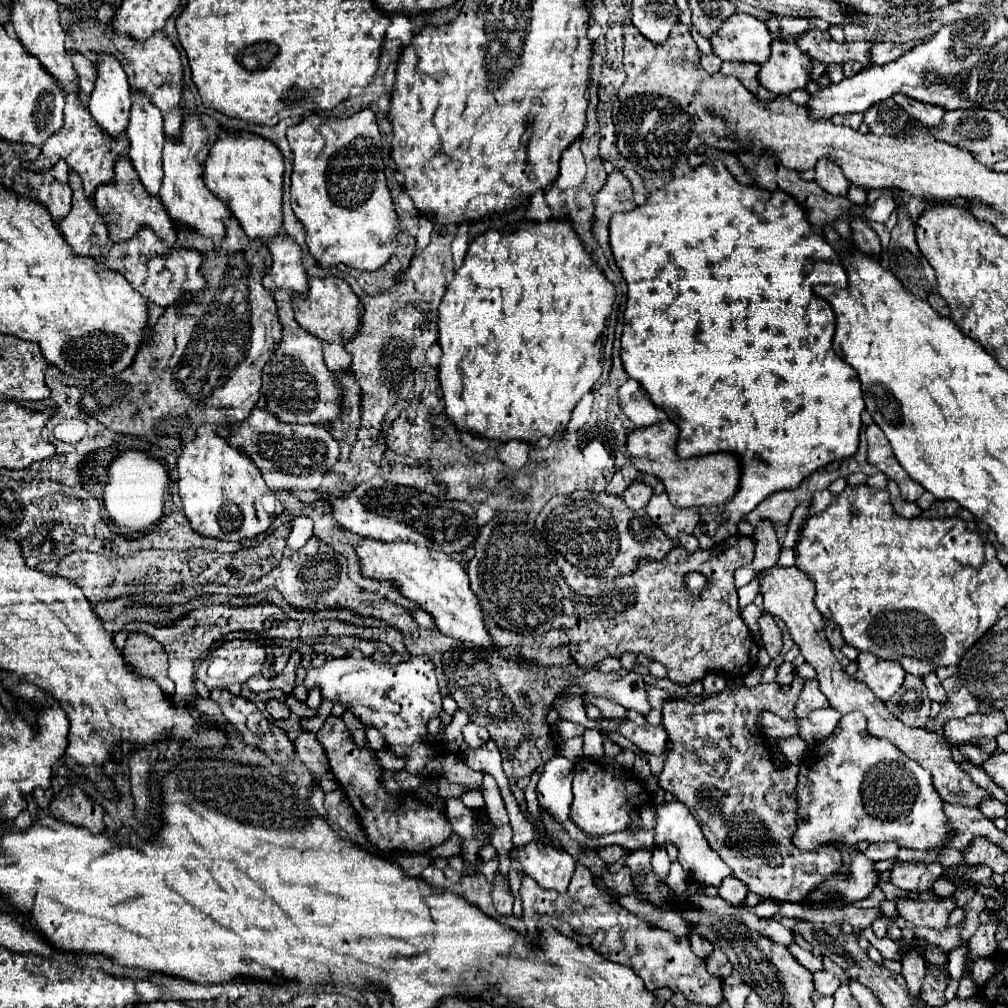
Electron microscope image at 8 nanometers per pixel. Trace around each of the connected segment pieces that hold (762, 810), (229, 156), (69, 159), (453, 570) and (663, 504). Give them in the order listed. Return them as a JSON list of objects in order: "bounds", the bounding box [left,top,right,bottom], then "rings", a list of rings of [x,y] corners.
[{"bounds":[658,676,842,902],"rings":[[[795,676],[791,684],[789,692],[782,692],[782,688],[776,684],[776,682],[770,682],[770,684],[760,684],[756,688],[736,688],[736,690],[728,690],[728,692],[722,692],[718,696],[712,696],[704,702],[688,702],[688,700],[682,700],[682,698],[670,698],[668,702],[664,702],[662,706],[662,724],[668,732],[668,742],[670,742],[670,750],[668,750],[668,756],[664,760],[664,768],[658,776],[658,784],[660,788],[664,788],[666,792],[674,794],[680,802],[684,802],[690,812],[694,814],[694,818],[700,822],[700,828],[702,828],[702,834],[706,838],[706,842],[710,844],[712,850],[716,850],[720,854],[720,858],[724,862],[728,862],[728,866],[734,870],[734,876],[738,880],[742,880],[750,892],[762,896],[762,898],[770,898],[770,900],[786,900],[786,902],[796,902],[800,900],[800,896],[804,896],[804,892],[810,892],[812,888],[816,888],[816,884],[820,884],[820,880],[824,880],[824,876],[830,876],[832,872],[836,872],[836,868],[842,866],[842,858],[840,858],[840,852],[836,848],[820,848],[816,852],[800,852],[796,850],[796,846],[790,842],[792,838],[792,832],[796,830],[796,822],[794,822],[794,812],[796,812],[796,794],[794,794],[794,786],[796,786],[796,772],[798,772],[798,766],[796,764],[778,764],[776,758],[772,756],[772,748],[768,746],[768,738],[760,732],[758,728],[758,712],[761,710],[768,710],[776,715],[779,715],[786,720],[794,720],[796,714],[794,712],[795,704],[798,700],[802,686],[804,685],[804,679],[800,676]]]},{"bounds":[204,132,282,242],"rings":[[[220,132],[204,164],[206,188],[230,208],[246,236],[260,242],[270,242],[282,232],[282,174],[280,150],[270,140],[250,132]]]},{"bounds":[30,92,128,198],"rings":[[[70,92],[70,94],[66,94],[64,126],[54,136],[48,138],[48,142],[42,148],[42,154],[32,162],[30,170],[44,172],[44,170],[52,168],[58,160],[66,160],[68,168],[82,178],[86,198],[92,198],[92,194],[98,186],[112,182],[114,162],[118,156],[126,154],[124,152],[126,148],[128,148],[126,136],[120,136],[120,140],[112,140],[110,136],[104,136],[104,132],[100,132],[98,124],[92,120],[92,114],[88,112],[88,108],[80,102],[78,96],[72,96],[72,92]]]},{"bounds":[352,538,492,648],"rings":[[[352,538],[352,546],[360,560],[364,578],[378,582],[390,582],[408,600],[416,602],[434,620],[434,628],[450,638],[472,642],[476,646],[492,648],[492,636],[484,632],[484,614],[478,606],[474,592],[470,590],[468,574],[458,560],[452,560],[444,552],[430,550],[412,542],[382,542],[374,538]]]},{"bounds":[646,494,700,540],"rings":[[[654,494],[646,506],[648,516],[668,534],[672,540],[678,538],[678,532],[692,534],[700,522],[700,512],[696,508],[676,508],[670,504],[668,494]]]}]

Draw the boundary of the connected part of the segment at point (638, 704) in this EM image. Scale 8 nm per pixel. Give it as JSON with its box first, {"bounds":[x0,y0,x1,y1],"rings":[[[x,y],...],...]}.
{"bounds":[578,668,650,714],"rings":[[[588,668],[586,674],[578,680],[578,684],[584,686],[588,694],[608,696],[618,704],[622,704],[624,708],[634,708],[640,714],[650,710],[650,704],[646,700],[646,690],[644,690],[646,684],[642,682],[642,676],[636,672],[630,672],[628,676],[620,678],[614,672],[602,674],[598,668]]]}

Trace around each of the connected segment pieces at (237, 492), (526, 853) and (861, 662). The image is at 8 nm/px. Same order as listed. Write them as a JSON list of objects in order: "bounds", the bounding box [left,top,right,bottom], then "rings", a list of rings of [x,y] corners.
[{"bounds":[176,426,284,542],"rings":[[[208,426],[198,430],[196,440],[184,444],[176,470],[184,514],[192,530],[200,536],[224,542],[250,540],[266,532],[276,520],[276,514],[284,512],[276,492],[266,486],[256,464],[248,462],[242,452],[236,452]]]},{"bounds":[514,842,576,892],"rings":[[[536,842],[514,850],[514,858],[542,888],[556,892],[566,892],[576,868],[574,858],[566,850],[556,850],[554,846],[542,846]]]},{"bounds":[854,652,906,702],"rings":[[[860,652],[856,662],[858,662],[858,670],[854,678],[864,682],[882,702],[892,698],[900,690],[906,674],[904,668],[900,668],[900,664],[880,660],[872,652]]]}]

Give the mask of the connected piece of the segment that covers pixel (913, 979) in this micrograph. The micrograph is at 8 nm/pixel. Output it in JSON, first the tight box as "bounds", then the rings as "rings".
{"bounds":[901,950,926,994],"rings":[[[912,950],[902,955],[901,958],[902,971],[908,988],[910,988],[910,994],[918,994],[920,992],[920,984],[922,984],[922,978],[924,978],[924,968],[926,968],[926,958]]]}

